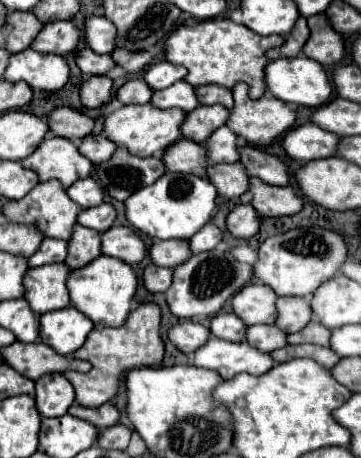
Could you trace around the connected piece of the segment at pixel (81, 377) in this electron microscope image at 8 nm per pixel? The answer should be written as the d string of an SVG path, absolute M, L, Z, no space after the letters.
M148 302L148 304L142 304L142 306L138 306L136 310L130 312L130 318L126 320L126 326L120 326L120 328L94 328L88 334L86 344L80 350L74 352L74 358L88 360L92 364L92 370L86 372L86 374L82 374L82 372L66 372L64 374L76 390L76 402L82 404L82 406L88 406L88 408L98 408L104 402L110 402L118 394L122 374L126 374L128 370L134 370L134 368L142 368L142 366L160 366L162 358L164 358L164 342L162 342L162 336L160 336L160 320L162 320L160 308L152 302Z

